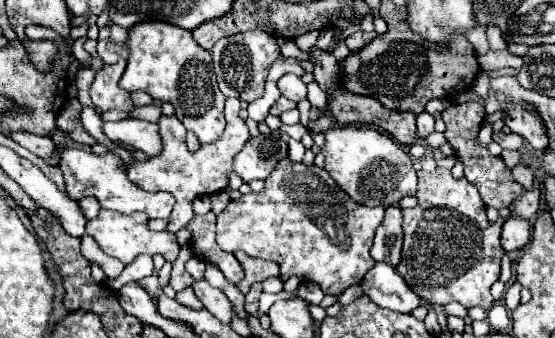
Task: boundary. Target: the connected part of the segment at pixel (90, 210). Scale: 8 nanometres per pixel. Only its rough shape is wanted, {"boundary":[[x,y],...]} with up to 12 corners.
{"boundary":[[93,197],[79,201],[83,215],[93,219],[99,213],[99,201]]}

